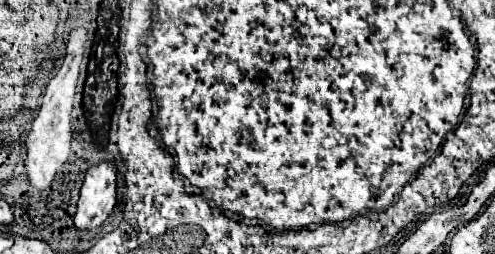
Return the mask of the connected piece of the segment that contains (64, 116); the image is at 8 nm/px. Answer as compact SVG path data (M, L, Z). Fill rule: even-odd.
M75 29L69 35L69 43L67 43L67 53L63 59L63 65L59 67L57 75L51 79L51 83L47 85L47 91L43 95L43 105L31 125L31 131L27 133L25 139L25 147L27 147L27 157L25 157L25 173L27 173L27 181L43 191L51 185L55 173L61 169L61 165L67 161L69 157L69 147L71 147L71 111L73 111L73 97L75 97L75 83L77 83L77 75L79 75L79 65L81 65L81 55L83 55L83 43L87 39L87 31L85 29Z

